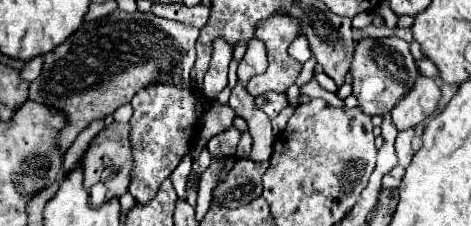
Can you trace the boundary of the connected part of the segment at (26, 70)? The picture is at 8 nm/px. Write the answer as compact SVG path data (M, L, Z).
M38 56L27 62L21 70L21 78L29 83L38 78L43 67L43 59L43 56Z

